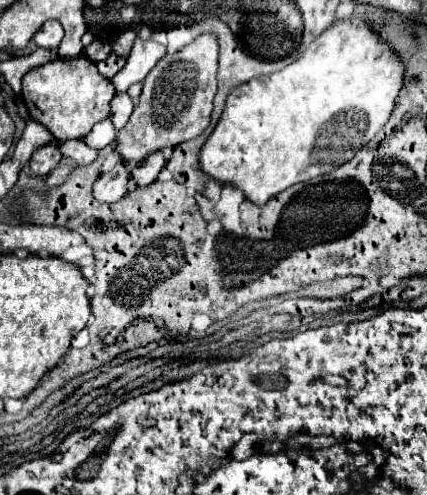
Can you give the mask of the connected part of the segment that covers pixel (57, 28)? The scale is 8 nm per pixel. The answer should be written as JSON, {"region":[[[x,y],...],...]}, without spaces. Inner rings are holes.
{"region":[[[48,20],[34,36],[34,42],[42,48],[58,48],[60,40],[64,38],[64,28],[58,20]]]}

